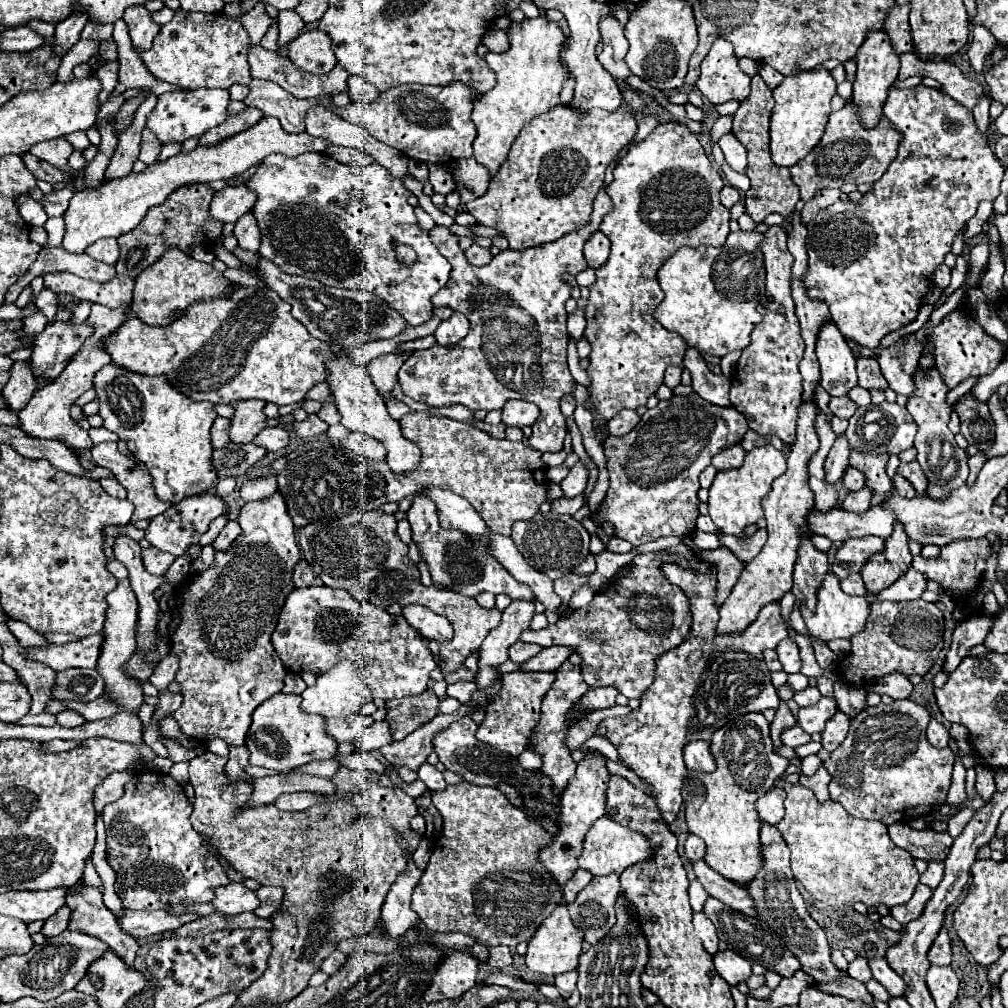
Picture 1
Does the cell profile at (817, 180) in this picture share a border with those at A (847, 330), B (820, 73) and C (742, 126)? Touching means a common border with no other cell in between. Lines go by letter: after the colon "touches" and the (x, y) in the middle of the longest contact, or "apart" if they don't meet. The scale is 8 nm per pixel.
A: touches (897, 149)
B: touches (816, 144)
C: touches (794, 182)

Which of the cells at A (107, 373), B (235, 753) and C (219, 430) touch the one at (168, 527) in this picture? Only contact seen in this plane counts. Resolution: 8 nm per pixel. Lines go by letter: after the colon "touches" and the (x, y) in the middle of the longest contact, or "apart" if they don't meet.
A: touches (192, 496)
B: apart
C: apart

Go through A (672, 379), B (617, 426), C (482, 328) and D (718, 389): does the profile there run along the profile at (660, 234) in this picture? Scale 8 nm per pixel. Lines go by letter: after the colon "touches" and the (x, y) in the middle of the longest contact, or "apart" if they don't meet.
A: touches (666, 368)
B: touches (621, 411)
C: touches (610, 210)
D: touches (684, 355)

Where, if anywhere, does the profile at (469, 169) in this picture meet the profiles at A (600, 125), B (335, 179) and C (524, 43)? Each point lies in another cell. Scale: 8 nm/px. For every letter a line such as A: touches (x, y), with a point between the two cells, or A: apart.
A: touches (487, 186)
B: apart
C: touches (483, 165)

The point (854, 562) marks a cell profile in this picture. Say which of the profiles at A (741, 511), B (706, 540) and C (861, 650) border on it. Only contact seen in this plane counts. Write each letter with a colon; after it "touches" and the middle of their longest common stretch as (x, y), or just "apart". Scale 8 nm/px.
A: apart
B: apart
C: apart

